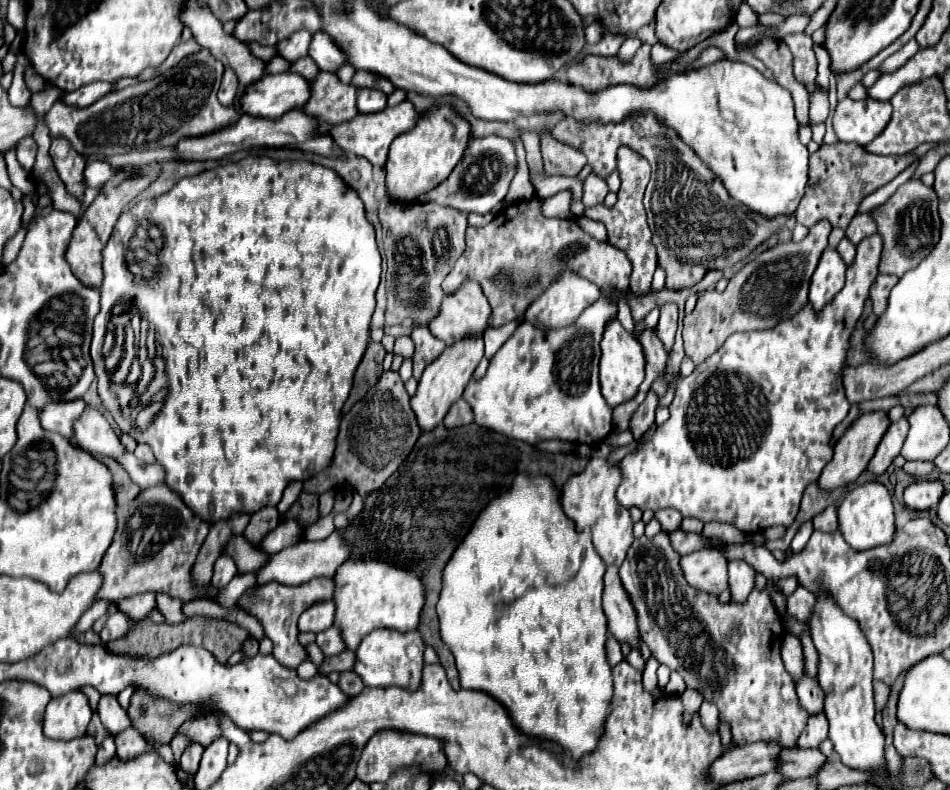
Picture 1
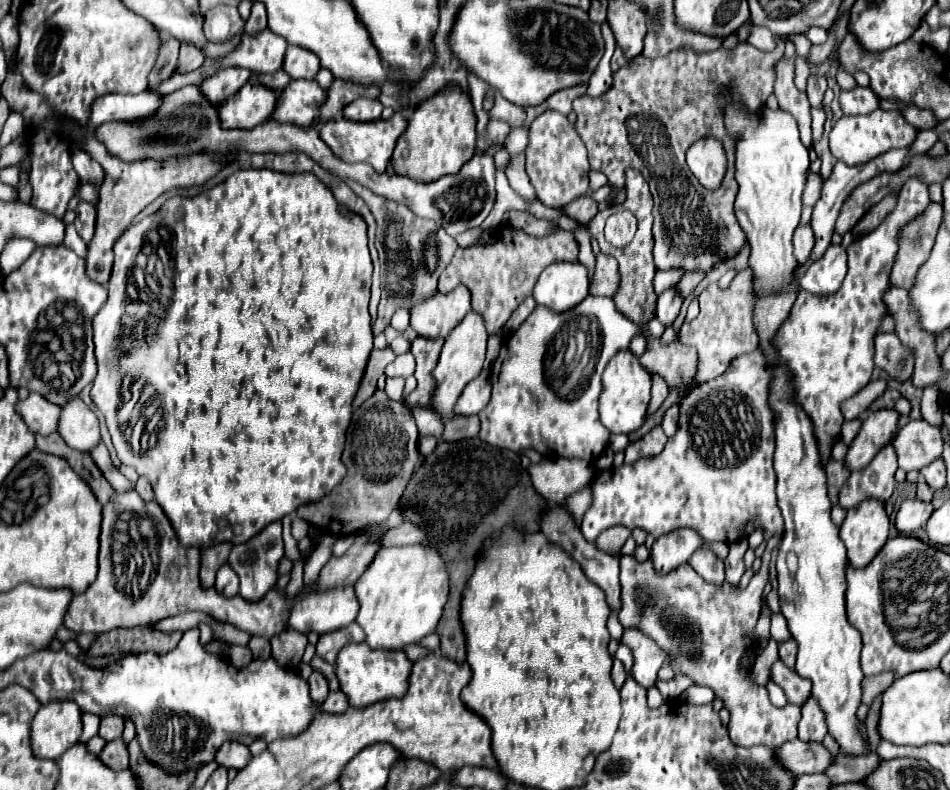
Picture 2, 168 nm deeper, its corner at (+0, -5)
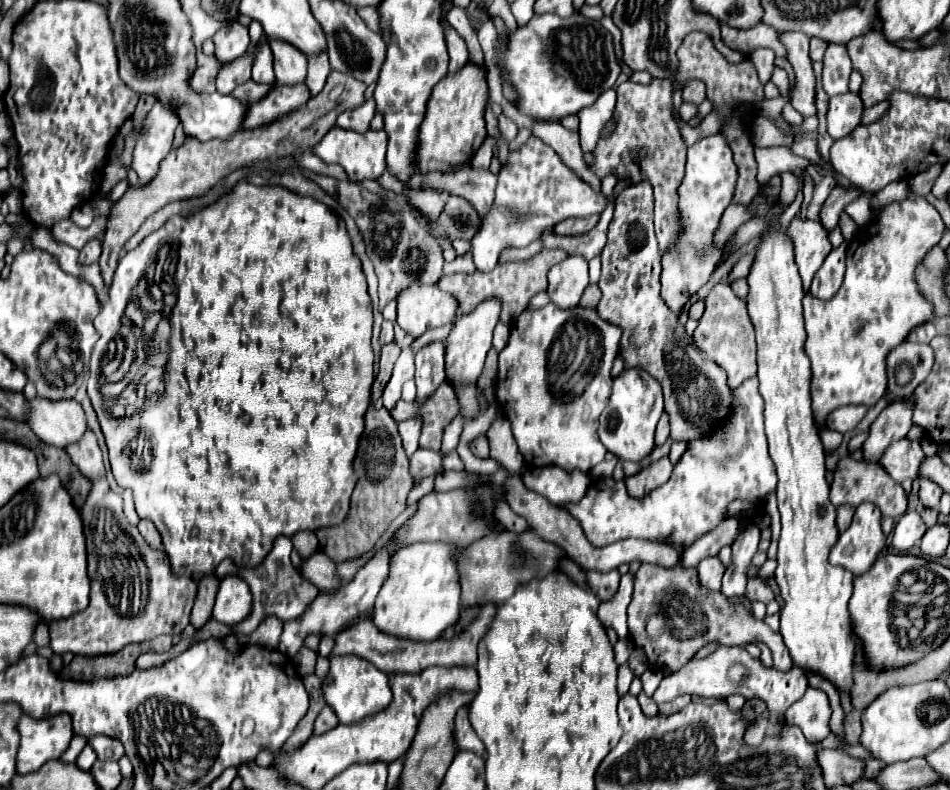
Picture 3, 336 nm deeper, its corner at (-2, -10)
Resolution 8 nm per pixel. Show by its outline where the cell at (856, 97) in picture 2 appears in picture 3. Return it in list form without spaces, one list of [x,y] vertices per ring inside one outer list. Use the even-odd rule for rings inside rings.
[[[846,92],[842,96],[830,98],[828,134],[834,140],[850,134],[862,122],[862,112],[864,112],[864,104],[860,96],[854,92]]]

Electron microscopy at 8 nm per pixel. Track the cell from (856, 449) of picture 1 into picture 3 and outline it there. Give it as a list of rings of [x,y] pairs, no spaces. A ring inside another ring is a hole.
[[[912,398],[892,400],[870,426],[870,436],[862,446],[866,462],[878,462],[882,452],[894,442],[908,434],[912,426]]]

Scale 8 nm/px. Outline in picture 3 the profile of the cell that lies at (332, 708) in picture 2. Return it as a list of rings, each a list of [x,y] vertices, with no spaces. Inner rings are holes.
[[[324,706],[324,708],[322,708],[322,712],[320,712],[320,716],[316,718],[314,734],[328,732],[328,730],[332,730],[332,728],[334,728],[334,726],[338,726],[338,724],[340,724],[340,720],[338,720],[338,716],[334,714],[334,710],[332,710],[330,706]]]

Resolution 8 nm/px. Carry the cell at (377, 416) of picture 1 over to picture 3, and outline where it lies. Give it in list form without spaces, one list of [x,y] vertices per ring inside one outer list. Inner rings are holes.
[[[386,408],[368,412],[364,416],[364,422],[366,422],[366,428],[354,458],[354,470],[356,470],[358,482],[350,498],[350,512],[346,516],[346,522],[316,530],[320,550],[326,556],[330,556],[330,560],[334,560],[336,564],[352,556],[358,556],[362,552],[374,550],[378,540],[390,530],[396,516],[404,512],[406,496],[412,490],[410,460],[398,436],[398,422],[390,416]]]

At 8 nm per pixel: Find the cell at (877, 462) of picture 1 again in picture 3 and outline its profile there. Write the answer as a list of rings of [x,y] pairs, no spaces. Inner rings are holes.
[[[842,458],[834,470],[834,482],[832,482],[832,492],[830,492],[830,500],[834,506],[842,506],[842,504],[850,504],[850,506],[860,506],[862,502],[874,502],[882,516],[892,516],[894,520],[900,518],[906,512],[906,494],[902,490],[902,486],[890,478],[890,474],[886,470],[880,468],[878,462],[858,462],[848,458]]]

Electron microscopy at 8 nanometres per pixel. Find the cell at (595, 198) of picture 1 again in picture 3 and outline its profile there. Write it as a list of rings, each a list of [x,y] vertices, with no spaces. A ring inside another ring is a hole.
[[[594,214],[594,216],[588,216],[588,218],[570,218],[570,220],[564,220],[560,224],[554,226],[554,232],[556,234],[564,234],[564,236],[578,236],[578,234],[584,234],[588,230],[592,230],[600,220],[600,214]]]

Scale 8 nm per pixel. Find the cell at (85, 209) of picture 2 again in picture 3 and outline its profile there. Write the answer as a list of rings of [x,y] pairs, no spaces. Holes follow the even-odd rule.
[[[92,238],[86,242],[86,246],[80,250],[80,260],[82,264],[92,264],[92,262],[98,262],[100,258],[100,240],[98,238]]]

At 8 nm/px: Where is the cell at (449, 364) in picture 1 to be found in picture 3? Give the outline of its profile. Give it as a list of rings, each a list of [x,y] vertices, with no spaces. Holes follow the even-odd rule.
[[[494,298],[478,304],[474,312],[458,316],[454,328],[446,338],[446,378],[452,388],[458,388],[458,384],[476,384],[484,368],[486,352],[492,348],[492,330],[498,324],[498,316],[500,316],[500,302]]]

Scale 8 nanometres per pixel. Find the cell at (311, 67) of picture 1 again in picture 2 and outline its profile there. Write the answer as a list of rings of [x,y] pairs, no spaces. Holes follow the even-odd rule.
[[[276,71],[272,75],[254,75],[254,81],[260,85],[266,85],[272,91],[282,91],[292,79],[288,79],[288,75],[284,75],[284,71]]]

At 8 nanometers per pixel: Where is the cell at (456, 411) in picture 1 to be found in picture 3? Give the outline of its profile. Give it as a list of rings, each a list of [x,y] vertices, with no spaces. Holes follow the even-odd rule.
[[[480,434],[478,438],[474,438],[474,440],[470,442],[470,450],[472,450],[476,456],[486,458],[486,456],[488,456],[488,438],[486,438],[484,434]]]

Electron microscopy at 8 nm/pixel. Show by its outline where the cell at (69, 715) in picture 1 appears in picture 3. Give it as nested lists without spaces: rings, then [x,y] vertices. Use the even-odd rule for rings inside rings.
[[[22,716],[18,722],[20,748],[18,748],[18,774],[38,770],[44,762],[60,758],[66,752],[74,730],[70,728],[70,716],[46,716],[42,720]]]

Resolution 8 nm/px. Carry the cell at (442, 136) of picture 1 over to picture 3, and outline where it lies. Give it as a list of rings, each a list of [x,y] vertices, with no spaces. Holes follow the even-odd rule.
[[[468,62],[460,72],[444,76],[432,90],[428,100],[428,110],[424,122],[418,130],[418,148],[416,148],[416,168],[420,172],[450,172],[454,168],[462,168],[470,164],[476,148],[486,138],[484,124],[484,108],[488,100],[488,84],[486,72]]]

